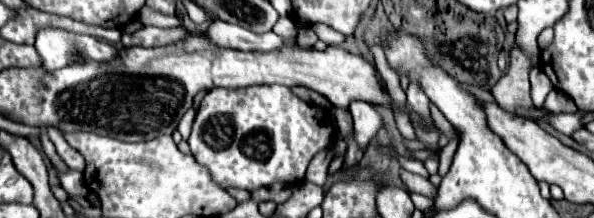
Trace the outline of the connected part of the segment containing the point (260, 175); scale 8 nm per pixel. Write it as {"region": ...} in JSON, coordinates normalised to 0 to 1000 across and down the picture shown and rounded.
{"region":[[[419,394],[396,413],[359,404],[338,459],[315,661],[332,752],[352,780],[355,826],[369,862],[406,862],[426,881],[463,835],[507,844],[527,716],[561,661],[561,560],[544,495],[534,495],[500,450],[483,394]]]}

